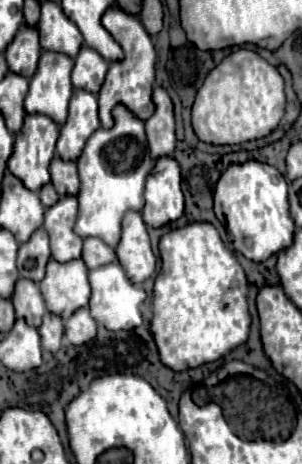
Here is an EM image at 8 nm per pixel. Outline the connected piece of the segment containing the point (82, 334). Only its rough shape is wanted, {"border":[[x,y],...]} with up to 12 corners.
{"border":[[87,307],[65,323],[65,337],[83,345],[97,335]]}

